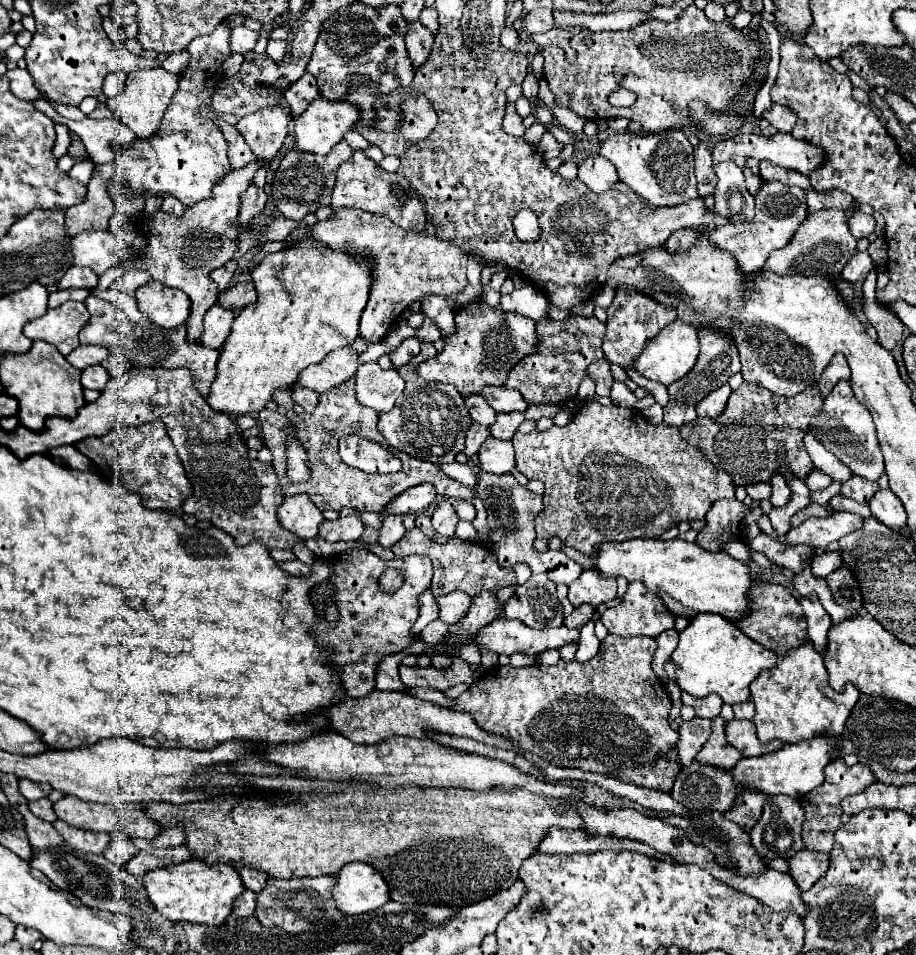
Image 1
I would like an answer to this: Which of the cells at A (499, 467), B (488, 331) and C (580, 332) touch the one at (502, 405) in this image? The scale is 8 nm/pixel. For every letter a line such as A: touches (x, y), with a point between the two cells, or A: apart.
A: apart
B: touches (490, 385)
C: touches (519, 393)

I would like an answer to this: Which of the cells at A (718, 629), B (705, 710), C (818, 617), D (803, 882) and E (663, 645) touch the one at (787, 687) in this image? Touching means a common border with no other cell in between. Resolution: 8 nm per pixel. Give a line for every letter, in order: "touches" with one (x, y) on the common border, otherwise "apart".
A: touches (758, 674)
B: apart
C: touches (814, 646)
D: apart
E: apart

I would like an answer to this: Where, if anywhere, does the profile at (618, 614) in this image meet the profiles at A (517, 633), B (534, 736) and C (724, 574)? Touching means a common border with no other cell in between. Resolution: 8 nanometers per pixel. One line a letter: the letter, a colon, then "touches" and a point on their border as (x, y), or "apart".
A: apart
B: touches (632, 636)
C: touches (656, 595)

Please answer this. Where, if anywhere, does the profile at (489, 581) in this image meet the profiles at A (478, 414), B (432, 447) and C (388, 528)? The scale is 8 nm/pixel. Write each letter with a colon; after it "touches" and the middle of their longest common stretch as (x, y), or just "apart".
A: apart
B: apart
C: touches (398, 541)

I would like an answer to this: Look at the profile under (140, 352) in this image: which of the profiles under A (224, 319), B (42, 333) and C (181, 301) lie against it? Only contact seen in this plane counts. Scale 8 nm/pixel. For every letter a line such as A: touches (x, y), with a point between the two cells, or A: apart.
A: touches (209, 347)
B: touches (85, 323)
C: touches (165, 327)

